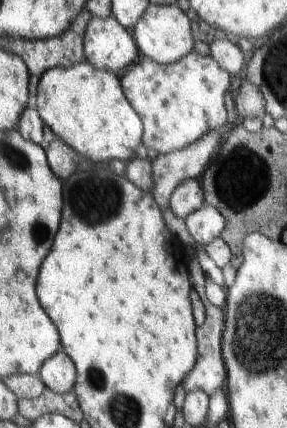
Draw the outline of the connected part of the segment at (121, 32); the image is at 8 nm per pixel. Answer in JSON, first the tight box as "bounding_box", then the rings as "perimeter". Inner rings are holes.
{"bounding_box":[84,16,142,74],"perimeter":[[[92,16],[85,32],[84,54],[94,68],[115,74],[142,57],[132,32],[113,16]]]}

